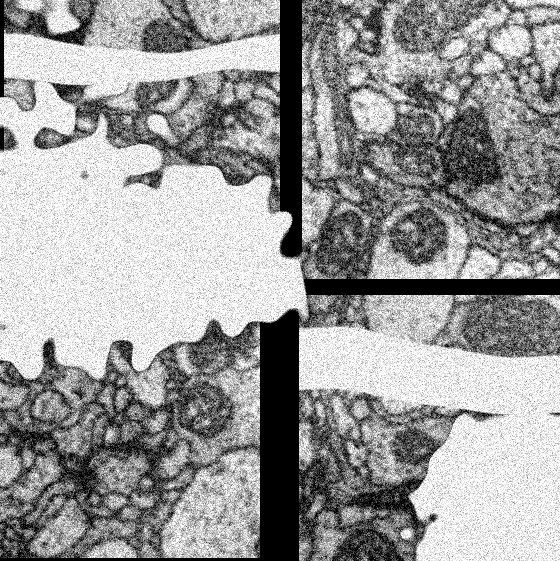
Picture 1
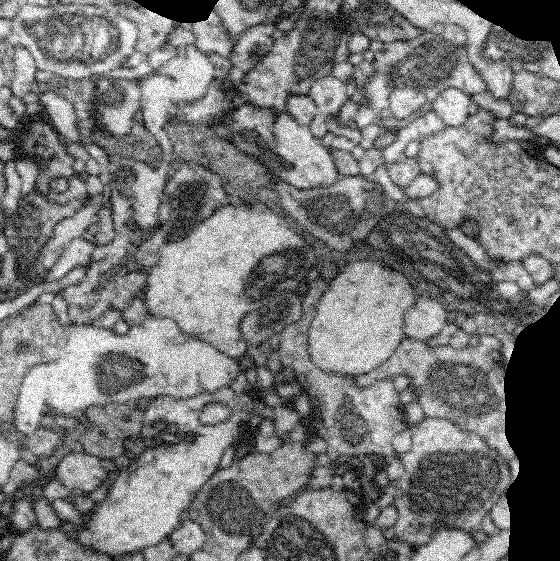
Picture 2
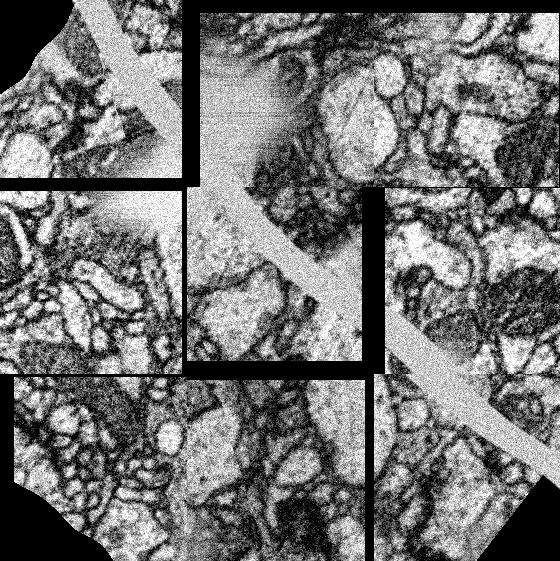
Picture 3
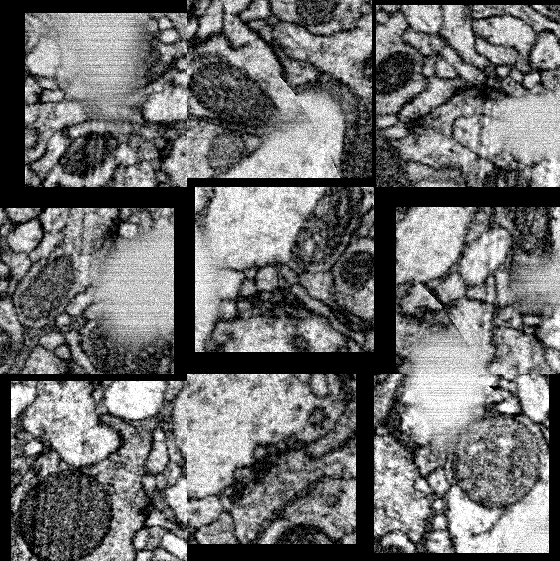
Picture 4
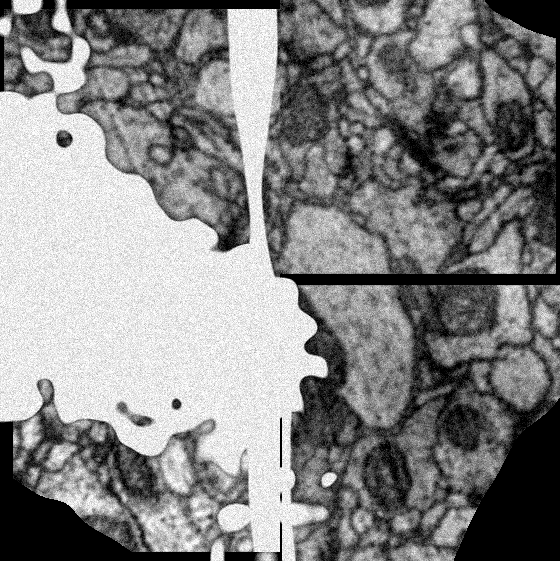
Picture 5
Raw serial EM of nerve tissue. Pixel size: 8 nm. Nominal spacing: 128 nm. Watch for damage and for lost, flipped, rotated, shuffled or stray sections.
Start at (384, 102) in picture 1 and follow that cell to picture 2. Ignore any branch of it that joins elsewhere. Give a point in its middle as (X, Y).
(289, 151)

